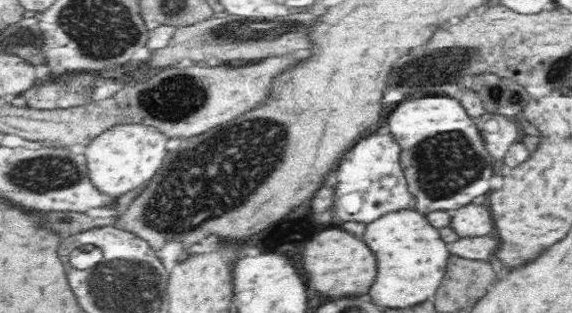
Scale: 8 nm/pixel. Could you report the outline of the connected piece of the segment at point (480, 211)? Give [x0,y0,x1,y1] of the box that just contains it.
[450,203,494,237]

